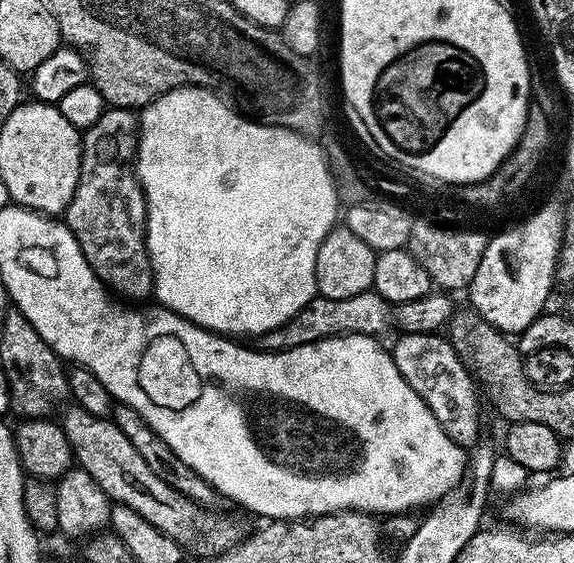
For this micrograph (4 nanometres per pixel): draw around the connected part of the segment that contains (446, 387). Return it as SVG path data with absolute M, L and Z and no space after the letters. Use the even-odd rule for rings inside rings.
M402 332L399 337L398 341L391 345L391 352L395 367L399 367L403 379L407 379L410 387L427 403L427 407L437 416L437 422L445 428L445 434L452 441L457 442L462 447L470 447L469 445L475 444L477 441L477 421L473 418L473 408L477 405L478 390L475 388L474 378L465 367L465 362L453 349L452 340L446 339L444 336L441 338L441 335L436 332Z

